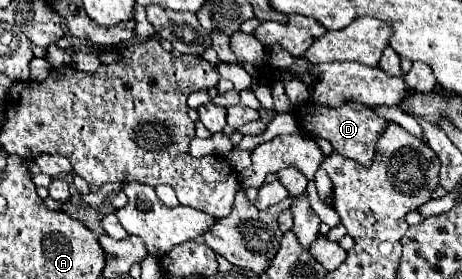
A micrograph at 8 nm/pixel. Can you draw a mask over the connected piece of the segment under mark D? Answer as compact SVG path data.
M305 102L303 108L299 108L295 112L297 116L297 122L301 126L303 132L307 132L309 136L319 136L319 138L325 138L333 144L333 148L349 158L349 160L355 160L363 166L371 166L373 164L373 158L375 158L375 144L379 140L379 136L385 132L385 128L389 126L389 120L377 116L371 108L359 104L359 102L345 102L341 104L339 108L327 108L327 106L321 106L321 104L315 104L315 102Z

